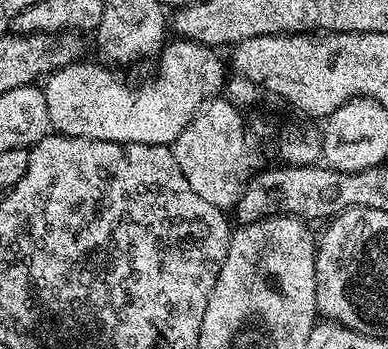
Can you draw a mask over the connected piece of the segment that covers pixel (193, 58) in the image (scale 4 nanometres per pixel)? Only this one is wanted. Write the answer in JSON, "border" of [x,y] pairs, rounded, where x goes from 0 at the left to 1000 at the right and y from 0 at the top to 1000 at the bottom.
{"border":[[[451,109],[430,120],[405,160],[407,195],[397,218],[371,229],[358,249],[332,249],[294,206],[302,201],[260,178],[204,175],[157,192],[113,238],[129,361],[147,384],[175,393],[443,415],[523,295],[570,264],[562,258],[582,226],[582,203],[588,215],[588,192],[562,158],[570,155],[549,135]]]}

